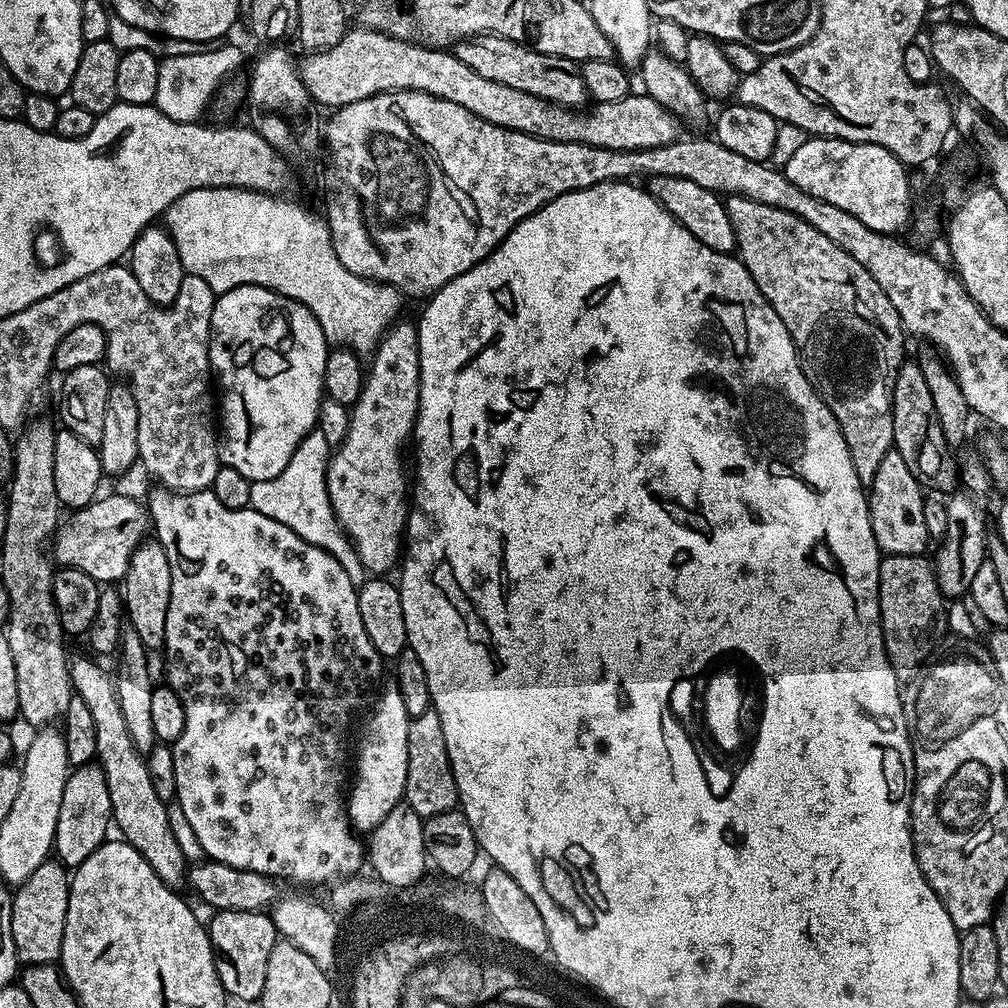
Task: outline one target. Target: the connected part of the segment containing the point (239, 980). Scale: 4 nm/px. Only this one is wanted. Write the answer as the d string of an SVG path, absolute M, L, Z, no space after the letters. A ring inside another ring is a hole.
M230 909L217 911L212 921L207 921L208 937L216 956L218 978L225 993L236 1000L259 1001L266 986L266 962L270 962L270 950L274 950L278 933L267 911L243 912Z

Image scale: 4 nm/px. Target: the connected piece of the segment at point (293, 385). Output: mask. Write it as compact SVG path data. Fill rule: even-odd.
M243 284L217 295L210 318L208 353L219 391L224 391L222 439L218 444L221 465L238 470L249 482L269 480L286 470L286 462L290 462L302 438L317 427L329 351L322 326L297 300L257 284Z

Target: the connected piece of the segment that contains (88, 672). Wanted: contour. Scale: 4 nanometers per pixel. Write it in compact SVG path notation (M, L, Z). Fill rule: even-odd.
M80 656L70 664L72 687L75 695L86 702L90 715L94 718L94 742L96 743L96 760L106 774L106 790L110 790L110 806L112 820L120 827L119 835L150 862L154 874L164 885L173 890L179 889L180 883L186 880L186 861L178 846L178 838L174 838L174 830L170 830L168 821L168 804L154 794L154 785L150 782L150 770L145 757L134 746L130 734L126 730L126 722L122 718L122 706L118 706L116 685L107 676L95 659L87 660Z

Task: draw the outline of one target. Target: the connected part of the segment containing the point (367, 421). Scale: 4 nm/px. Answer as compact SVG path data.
M405 318L397 319L396 323L392 325L391 328L388 329L387 332L385 332L384 337L380 339L379 344L376 346L376 351L374 355L371 357L372 360L372 369L371 366L367 369L366 375L364 377L364 388L360 392L360 397L357 398L355 404L351 405L350 408L350 415L349 415L349 429L346 430L344 441L342 441L339 444L339 447L335 449L331 453L329 462L328 462L328 473L326 474L326 490L328 491L328 497L330 498L330 506L334 510L334 514L336 515L336 521L340 523L340 527L343 528L346 535L348 535L349 540L352 541L352 545L354 546L354 550L358 554L358 558L360 559L360 562L362 566L364 567L365 573L368 574L388 574L388 571L391 570L392 567L395 569L397 567L398 561L401 559L402 556L402 537L405 535L406 532L406 521L408 518L408 514L410 511L410 504L409 501L406 499L406 492L404 496L404 443L409 443L410 437L413 435L415 426L416 426L416 412L418 409L420 409L420 351L418 350L418 338L416 337L416 329L417 325L415 323L412 324L408 320L404 320Z

